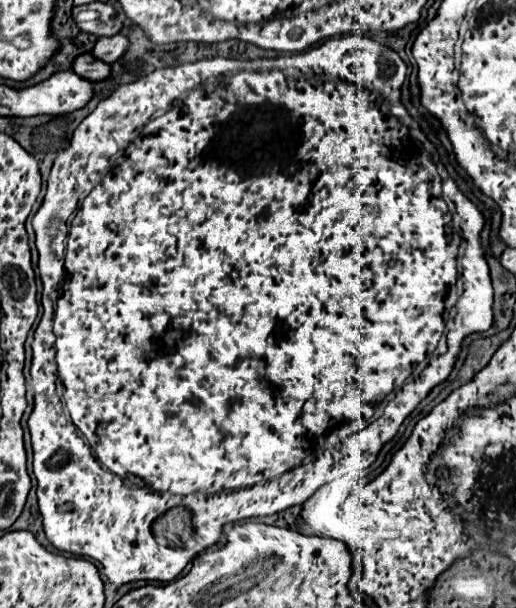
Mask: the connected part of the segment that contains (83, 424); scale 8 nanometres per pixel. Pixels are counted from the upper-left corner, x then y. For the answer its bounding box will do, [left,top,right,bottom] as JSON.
[28,35,494,585]

